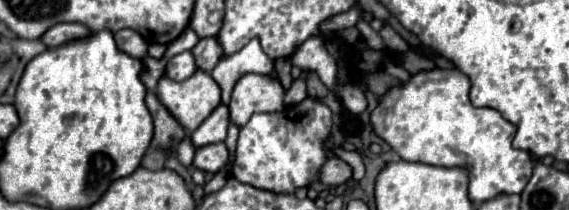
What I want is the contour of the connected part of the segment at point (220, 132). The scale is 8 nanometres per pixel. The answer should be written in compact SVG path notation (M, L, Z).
M218 106L192 134L190 134L190 142L194 148L202 148L214 142L222 142L226 138L226 130L228 130L228 108L226 106Z

